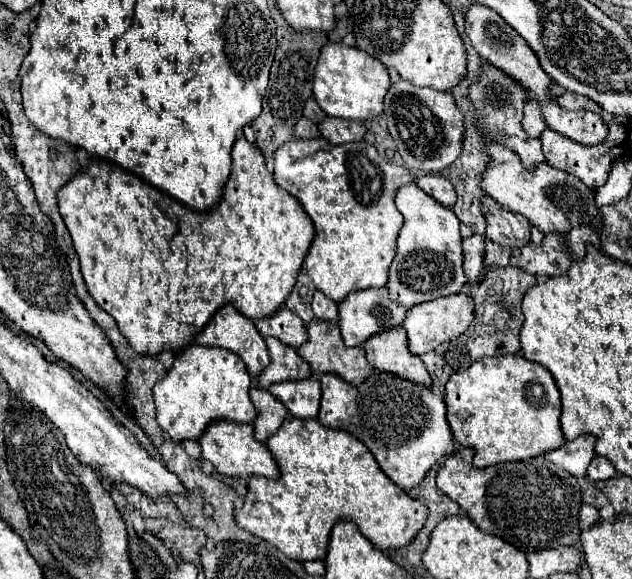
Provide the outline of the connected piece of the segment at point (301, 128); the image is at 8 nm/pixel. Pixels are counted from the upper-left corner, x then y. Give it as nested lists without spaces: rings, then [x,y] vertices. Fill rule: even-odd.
[[[299,118],[299,122],[295,124],[295,130],[293,130],[293,136],[295,138],[319,138],[319,130],[311,120]]]

